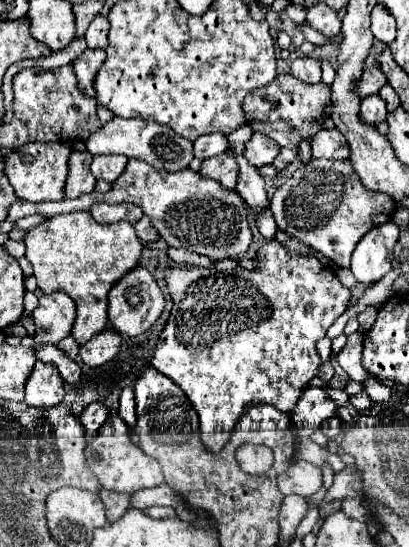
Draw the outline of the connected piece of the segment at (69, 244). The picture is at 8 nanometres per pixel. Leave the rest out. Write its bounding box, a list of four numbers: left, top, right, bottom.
[23,210,143,344]

